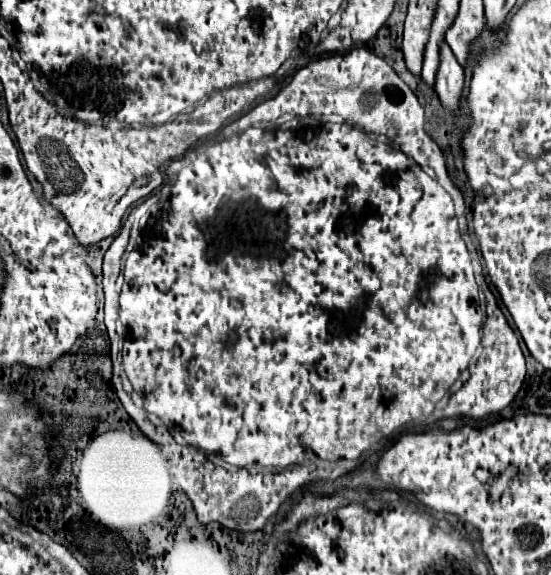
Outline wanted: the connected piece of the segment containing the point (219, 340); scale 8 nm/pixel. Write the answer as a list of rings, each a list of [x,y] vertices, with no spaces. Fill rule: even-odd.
[[[354,48],[354,50],[344,52],[344,54],[320,58],[316,62],[310,62],[302,70],[298,70],[294,74],[292,82],[288,86],[284,86],[278,96],[256,104],[248,114],[244,114],[242,118],[224,126],[219,137],[215,138],[216,143],[215,140],[210,140],[210,143],[206,144],[206,148],[204,144],[199,144],[188,151],[183,159],[173,161],[167,168],[167,175],[168,171],[177,174],[172,190],[170,184],[164,186],[160,192],[151,195],[148,200],[144,200],[133,207],[123,222],[120,232],[116,234],[114,242],[106,250],[102,265],[102,285],[105,297],[104,318],[110,318],[110,314],[118,314],[118,326],[122,330],[120,334],[124,336],[120,342],[122,344],[120,364],[116,366],[112,360],[112,384],[122,406],[130,414],[130,418],[136,420],[140,430],[150,440],[154,440],[156,444],[160,444],[164,448],[168,462],[170,462],[170,470],[172,470],[178,486],[192,500],[200,524],[210,524],[210,520],[212,520],[212,522],[218,522],[226,528],[238,530],[238,532],[262,530],[266,526],[266,522],[280,510],[280,506],[284,502],[288,502],[298,490],[306,490],[312,482],[318,482],[318,480],[322,480],[322,482],[336,480],[352,471],[365,458],[378,452],[384,439],[393,438],[401,428],[402,431],[409,431],[412,426],[435,425],[442,418],[462,418],[462,416],[480,422],[490,414],[500,414],[516,398],[516,394],[524,382],[524,376],[526,376],[526,364],[524,364],[524,356],[522,356],[518,338],[516,338],[514,330],[508,326],[502,310],[498,308],[494,294],[490,290],[486,290],[488,286],[482,273],[481,258],[471,236],[468,236],[463,194],[449,177],[444,154],[438,148],[438,144],[430,138],[424,124],[426,124],[424,108],[420,106],[416,94],[400,80],[400,76],[392,70],[392,66],[388,66],[386,60],[382,60],[374,52],[370,52],[366,48]],[[330,114],[338,114],[338,116],[342,116],[342,120],[334,122],[334,120],[316,118],[316,116],[330,116]]]

